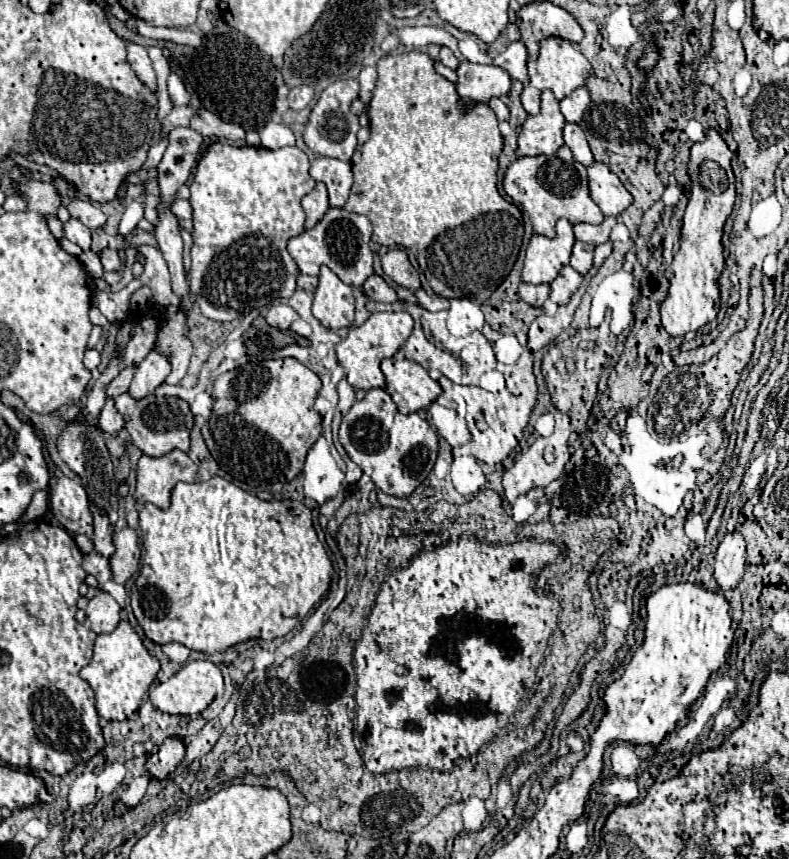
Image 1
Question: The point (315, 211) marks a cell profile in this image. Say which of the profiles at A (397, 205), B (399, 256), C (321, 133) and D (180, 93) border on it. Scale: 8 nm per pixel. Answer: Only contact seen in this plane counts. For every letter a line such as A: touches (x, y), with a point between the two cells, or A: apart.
A: apart
B: apart
C: apart
D: apart

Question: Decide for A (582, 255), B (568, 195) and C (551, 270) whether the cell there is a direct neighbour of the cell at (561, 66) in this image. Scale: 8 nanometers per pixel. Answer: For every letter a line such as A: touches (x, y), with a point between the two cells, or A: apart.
A: apart
B: apart
C: apart

